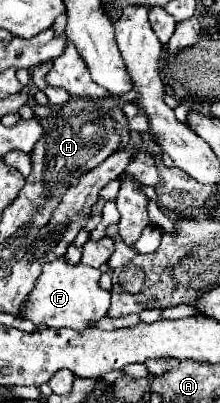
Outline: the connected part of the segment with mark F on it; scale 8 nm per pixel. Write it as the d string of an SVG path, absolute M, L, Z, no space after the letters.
M57 258L43 266L41 276L37 278L35 288L31 290L27 302L21 306L21 314L33 322L33 316L41 316L41 324L45 326L67 326L73 330L85 330L93 322L107 316L111 294L97 286L101 272L97 268L89 268L85 264L67 264L63 258Z

